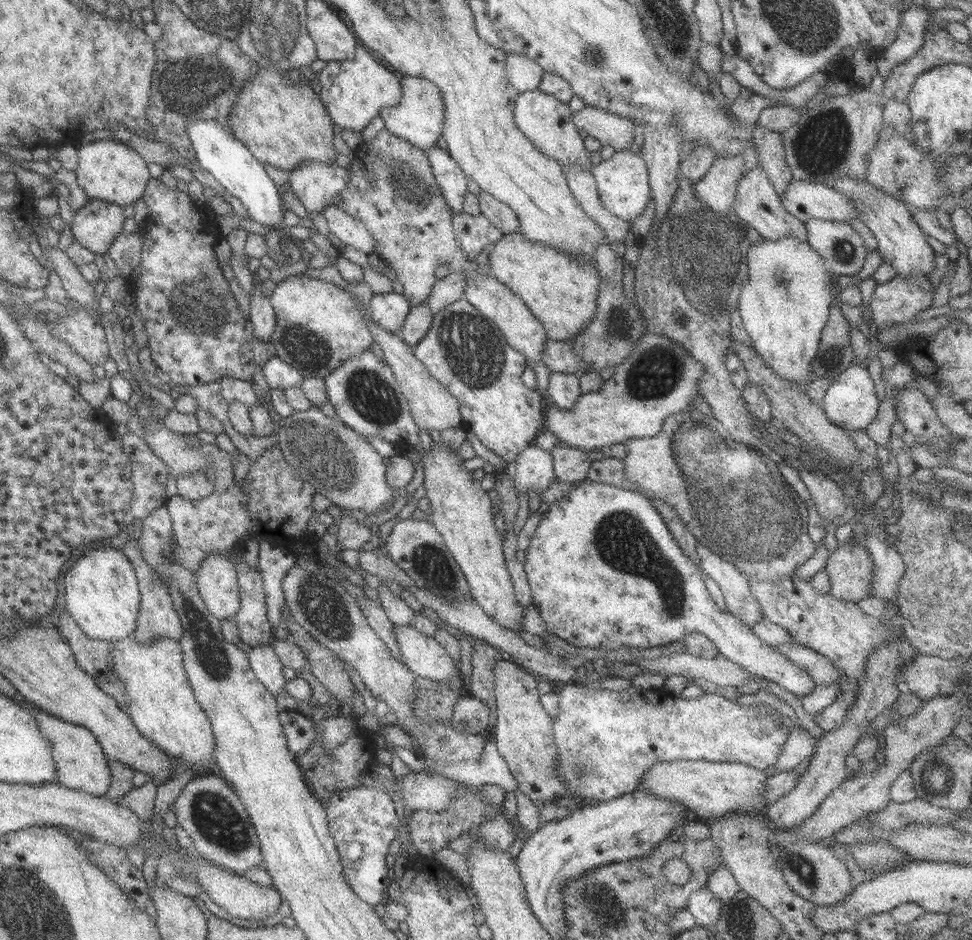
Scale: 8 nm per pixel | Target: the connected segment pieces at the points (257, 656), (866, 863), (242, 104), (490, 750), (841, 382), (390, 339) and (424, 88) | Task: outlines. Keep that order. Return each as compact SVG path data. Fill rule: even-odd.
M268 645L252 647L247 653L250 666L259 681L273 694L285 694L286 679L282 673L283 664L274 649Z
M857 842L846 844L850 846L852 856L859 866L874 877L878 873L884 873L896 866L904 866L910 862L909 854L892 846L889 842Z
M261 68L252 78L252 82L243 84L232 108L228 108L232 111L228 124L232 127L233 134L252 151L256 160L288 172L308 161L335 164L334 123L326 105L312 86L302 81L291 81L285 73L289 72Z
M489 733L484 753L478 760L464 762L447 762L438 764L426 759L426 770L429 773L443 774L466 785L479 787L485 784L497 784L507 792L519 790L516 779L510 772L508 763L498 753L496 742Z
M858 364L850 365L834 382L831 382L821 403L827 417L836 426L847 431L866 429L876 418L879 404L874 381L872 381L867 367Z
M372 317L367 320L368 330L371 330L371 335L375 343L380 344L383 350L385 362L393 370L403 395L409 402L412 416L420 429L425 428L444 430L463 426L463 420L459 411L459 402L454 398L445 386L442 386L429 372L424 363L418 360L414 354L414 347L408 346L402 339L399 333L386 330L382 325L379 325Z
M405 75L401 79L402 98L396 106L380 109L380 117L384 121L387 132L402 137L414 146L420 147L424 152L436 147L439 136L444 130L446 118L444 100L438 87L422 77Z

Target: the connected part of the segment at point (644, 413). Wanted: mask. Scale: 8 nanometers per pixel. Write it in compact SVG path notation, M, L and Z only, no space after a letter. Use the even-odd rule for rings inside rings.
M646 332L639 338L637 345L631 350L629 357L613 371L611 379L604 382L603 387L592 394L580 395L570 409L560 408L552 403L545 405L543 414L544 430L549 430L560 439L561 445L578 448L583 451L605 450L614 443L625 443L631 438L656 436L663 427L668 415L692 409L690 404L699 394L697 382L701 379L703 364L689 356L689 352L671 338L663 334Z

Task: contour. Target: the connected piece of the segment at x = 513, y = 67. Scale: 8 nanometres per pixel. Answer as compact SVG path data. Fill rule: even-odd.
M510 53L506 56L505 71L510 84L519 93L536 89L545 73L545 70L530 58Z

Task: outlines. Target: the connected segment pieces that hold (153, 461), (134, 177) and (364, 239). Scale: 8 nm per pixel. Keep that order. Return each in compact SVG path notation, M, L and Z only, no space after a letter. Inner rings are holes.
M129 432L121 438L121 443L132 463L130 517L143 519L169 500L166 494L169 471L138 434Z
M82 139L77 142L77 153L77 183L90 199L114 202L125 207L143 198L146 185L152 178L148 163L132 147L111 140Z
M333 204L325 206L320 215L327 220L329 231L337 236L345 245L361 250L366 255L375 252L375 240L366 225L351 214L345 213Z

